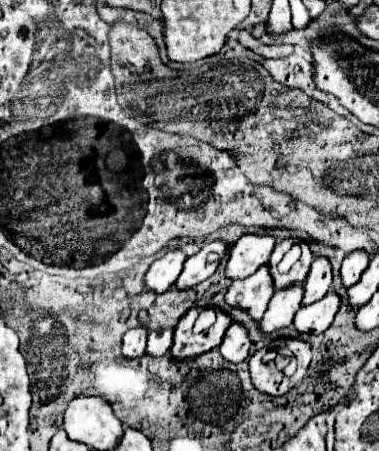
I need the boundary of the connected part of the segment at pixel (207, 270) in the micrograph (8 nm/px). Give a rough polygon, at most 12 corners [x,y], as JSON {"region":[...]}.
{"region":[[223,240],[187,258],[175,286],[185,290],[207,280],[229,252]]}

